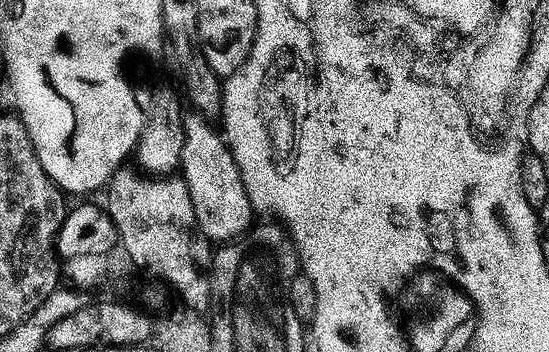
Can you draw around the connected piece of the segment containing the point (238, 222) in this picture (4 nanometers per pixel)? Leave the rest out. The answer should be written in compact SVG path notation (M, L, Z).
M201 115L187 116L180 176L192 194L192 207L196 207L200 232L211 243L229 243L250 232L256 221L256 210L248 199L240 167L226 144L225 136L210 125L213 124Z

